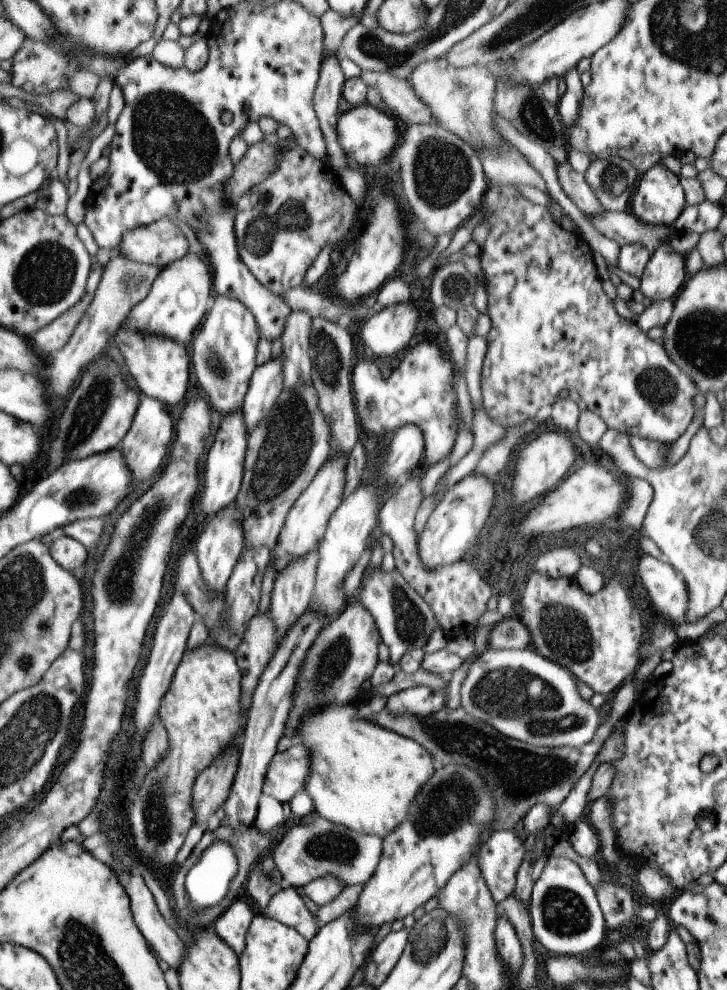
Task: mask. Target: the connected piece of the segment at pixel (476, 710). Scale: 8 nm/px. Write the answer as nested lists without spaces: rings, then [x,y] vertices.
[[[488,647],[485,649],[478,658],[475,658],[471,664],[467,666],[465,672],[465,677],[461,682],[459,689],[460,696],[460,707],[469,715],[472,716],[475,720],[478,720],[480,723],[485,723],[487,726],[494,728],[499,734],[502,734],[504,737],[512,738],[518,741],[523,741],[529,743],[530,745],[536,747],[569,747],[575,748],[583,746],[586,742],[589,742],[595,734],[595,730],[601,724],[599,722],[598,709],[591,706],[589,701],[583,700],[579,697],[576,690],[577,680],[574,676],[562,666],[559,666],[557,663],[551,662],[549,659],[543,658],[539,653],[537,653],[533,648],[524,648],[524,649],[494,649],[493,647]]]

